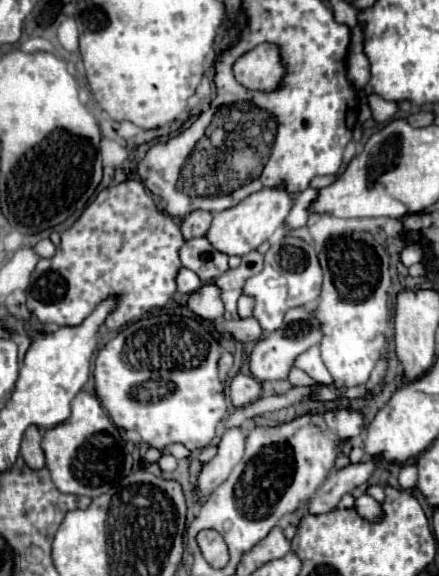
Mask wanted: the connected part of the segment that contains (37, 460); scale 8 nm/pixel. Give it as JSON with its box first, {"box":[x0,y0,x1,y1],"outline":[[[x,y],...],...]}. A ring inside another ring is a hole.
{"box":[21,425,45,469],"outline":[[[31,425],[23,433],[21,455],[31,469],[41,469],[45,465],[45,455],[41,449],[41,429],[37,429],[37,425]]]}

